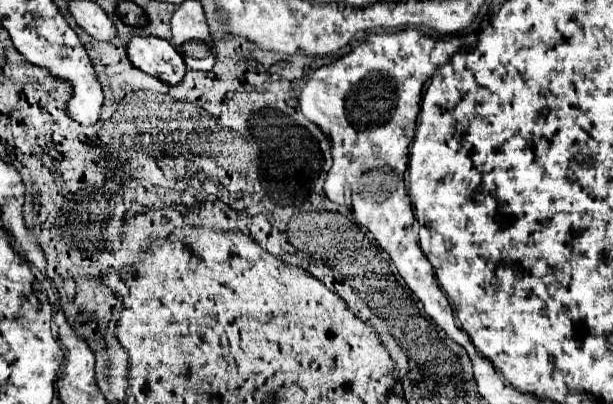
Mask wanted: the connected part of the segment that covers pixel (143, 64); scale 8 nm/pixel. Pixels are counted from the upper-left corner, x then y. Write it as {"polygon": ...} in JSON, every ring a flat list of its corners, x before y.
{"polygon":[[134,35,128,41,128,57,134,67,168,85,178,85,186,75,182,55,166,39]]}

